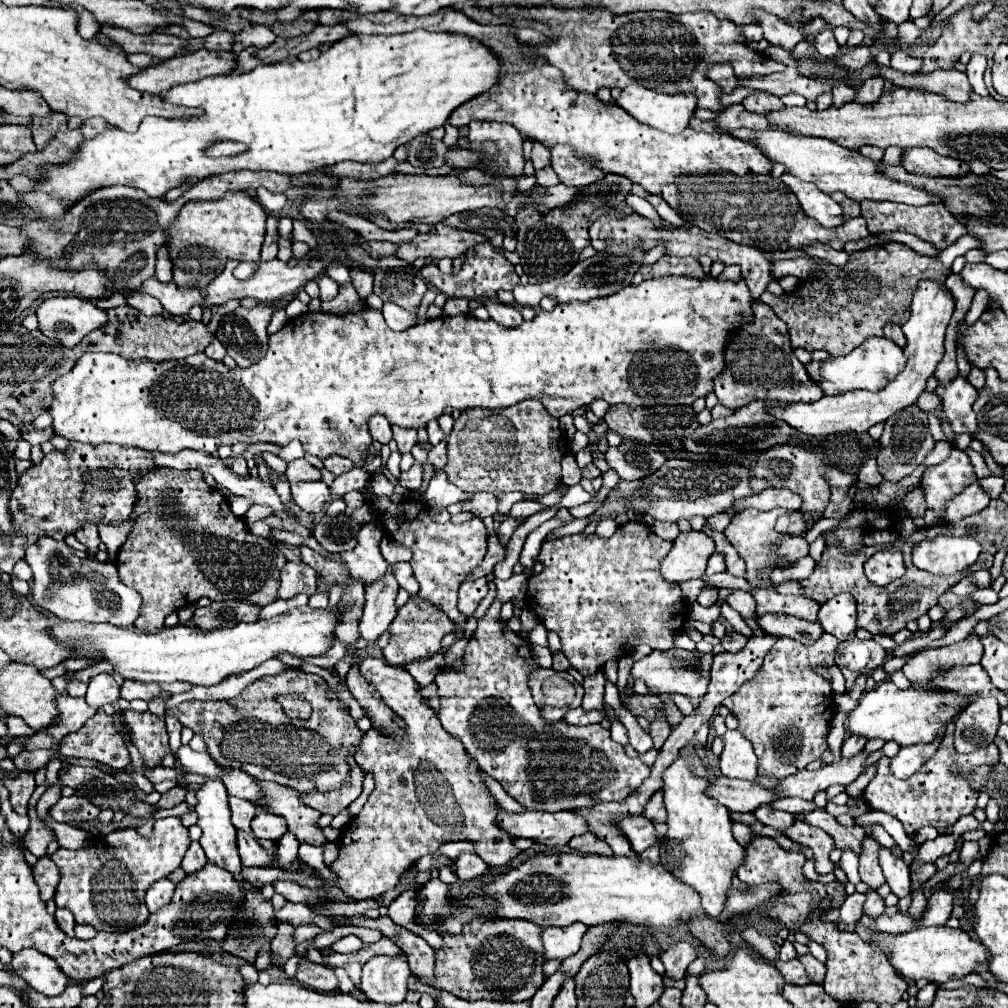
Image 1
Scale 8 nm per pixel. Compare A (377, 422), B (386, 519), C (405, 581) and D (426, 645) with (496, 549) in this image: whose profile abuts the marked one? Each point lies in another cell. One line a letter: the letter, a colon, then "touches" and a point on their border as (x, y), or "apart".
A: apart
B: touches (486, 548)
C: apart
D: apart

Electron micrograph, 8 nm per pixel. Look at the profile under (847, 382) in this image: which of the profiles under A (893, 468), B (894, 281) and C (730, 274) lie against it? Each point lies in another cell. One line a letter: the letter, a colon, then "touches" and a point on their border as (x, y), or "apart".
A: apart
B: touches (857, 345)
C: apart

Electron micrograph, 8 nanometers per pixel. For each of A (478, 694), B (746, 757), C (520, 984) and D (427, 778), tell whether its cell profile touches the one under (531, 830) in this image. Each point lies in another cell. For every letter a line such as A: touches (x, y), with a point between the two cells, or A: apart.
A: touches (548, 810)
B: apart
C: apart
D: touches (498, 826)

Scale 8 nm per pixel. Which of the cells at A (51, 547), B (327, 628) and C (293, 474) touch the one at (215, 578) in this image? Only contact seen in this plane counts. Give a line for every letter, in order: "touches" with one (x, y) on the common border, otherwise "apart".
A: touches (131, 588)
B: touches (148, 631)
C: apart

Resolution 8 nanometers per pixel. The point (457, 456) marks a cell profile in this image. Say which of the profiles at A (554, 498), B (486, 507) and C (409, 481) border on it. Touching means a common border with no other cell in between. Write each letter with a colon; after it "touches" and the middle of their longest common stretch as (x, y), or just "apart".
A: touches (549, 491)
B: touches (485, 491)
C: apart

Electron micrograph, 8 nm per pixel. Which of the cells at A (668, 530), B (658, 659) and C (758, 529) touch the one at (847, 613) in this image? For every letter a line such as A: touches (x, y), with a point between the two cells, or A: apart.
A: apart
B: apart
C: touches (818, 611)

